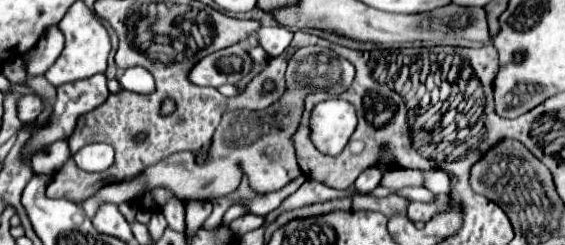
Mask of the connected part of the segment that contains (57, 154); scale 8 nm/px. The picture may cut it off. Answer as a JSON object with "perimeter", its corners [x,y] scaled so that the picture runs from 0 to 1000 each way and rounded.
{"perimeter":[[[104,576],[90,584],[90,600],[76,600],[76,616],[62,616],[62,633],[55,641],[55,673],[62,706],[94,714],[119,649],[122,649],[122,600],[115,576]]]}

